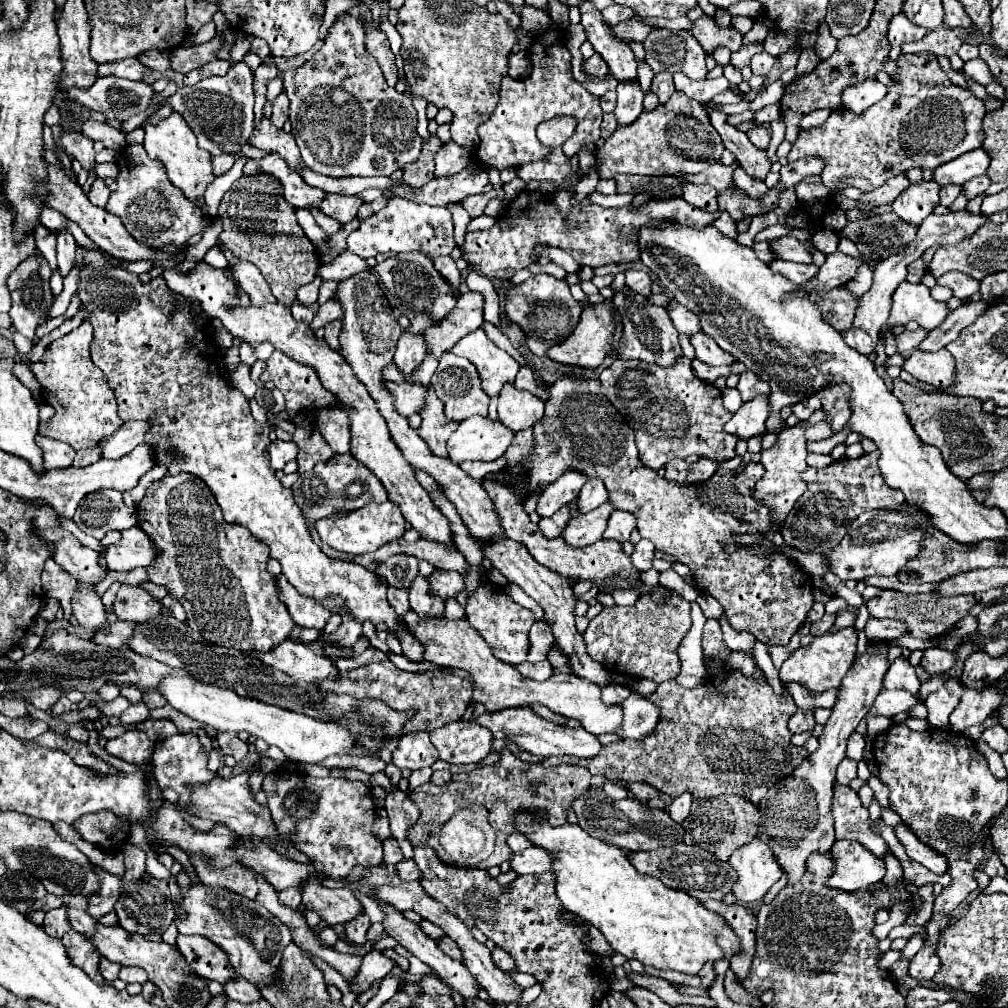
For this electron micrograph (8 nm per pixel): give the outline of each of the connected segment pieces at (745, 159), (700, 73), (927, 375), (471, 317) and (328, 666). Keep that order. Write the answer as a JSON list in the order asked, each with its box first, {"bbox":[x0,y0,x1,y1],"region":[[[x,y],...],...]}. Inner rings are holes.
[{"bbox":[710,109,770,181],"region":[[[712,109],[710,111],[710,121],[714,125],[714,129],[720,133],[722,141],[724,141],[724,147],[738,159],[738,163],[746,169],[746,173],[752,177],[752,179],[758,179],[758,181],[764,181],[766,179],[766,173],[770,171],[770,161],[766,157],[766,151],[760,151],[756,149],[748,135],[742,133],[740,129],[736,129],[734,125],[728,123],[728,115],[722,113],[720,109]]]},{"bbox":[642,29,706,79],"region":[[[654,29],[642,45],[646,51],[646,63],[654,73],[682,71],[690,79],[706,79],[706,53],[690,31]]]},{"bbox":[904,349,954,389],"region":[[[914,349],[904,363],[904,369],[914,379],[938,389],[946,389],[950,387],[950,383],[954,383],[954,357],[946,349],[934,353]]]},{"bbox":[424,291,484,357],"region":[[[466,291],[456,303],[456,309],[438,325],[424,331],[434,357],[442,357],[458,339],[484,323],[484,297],[478,291]]]},{"bbox":[244,641,338,683],"region":[[[282,641],[274,651],[244,651],[262,663],[284,671],[292,679],[298,681],[312,681],[320,683],[324,679],[334,679],[338,675],[334,663],[328,657],[318,657],[314,655],[304,643],[292,643],[292,641]]]}]

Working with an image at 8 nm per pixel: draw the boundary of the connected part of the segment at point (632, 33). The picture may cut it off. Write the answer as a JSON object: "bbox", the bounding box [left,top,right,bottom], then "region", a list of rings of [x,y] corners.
{"bbox":[614,19,650,43],"region":[[[628,19],[628,21],[614,25],[614,35],[618,35],[618,39],[628,41],[628,43],[630,41],[642,41],[648,33],[650,33],[650,27],[642,25],[638,19]]]}

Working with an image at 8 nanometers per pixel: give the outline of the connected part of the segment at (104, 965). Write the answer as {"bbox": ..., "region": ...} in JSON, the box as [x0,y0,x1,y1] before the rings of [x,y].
{"bbox":[100,957,120,983],"region":[[[106,957],[100,959],[100,973],[102,973],[102,977],[108,983],[112,983],[114,979],[118,979],[118,971],[120,971],[120,963],[114,963],[114,961],[106,959]]]}

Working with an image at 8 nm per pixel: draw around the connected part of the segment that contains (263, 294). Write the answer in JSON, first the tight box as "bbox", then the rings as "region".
{"bbox":[230,259,274,305],"region":[[[236,259],[236,263],[230,265],[234,279],[242,285],[242,289],[254,299],[254,305],[262,305],[268,301],[274,301],[274,295],[270,293],[270,289],[264,283],[264,277],[260,275],[258,267],[244,261],[244,259]]]}

